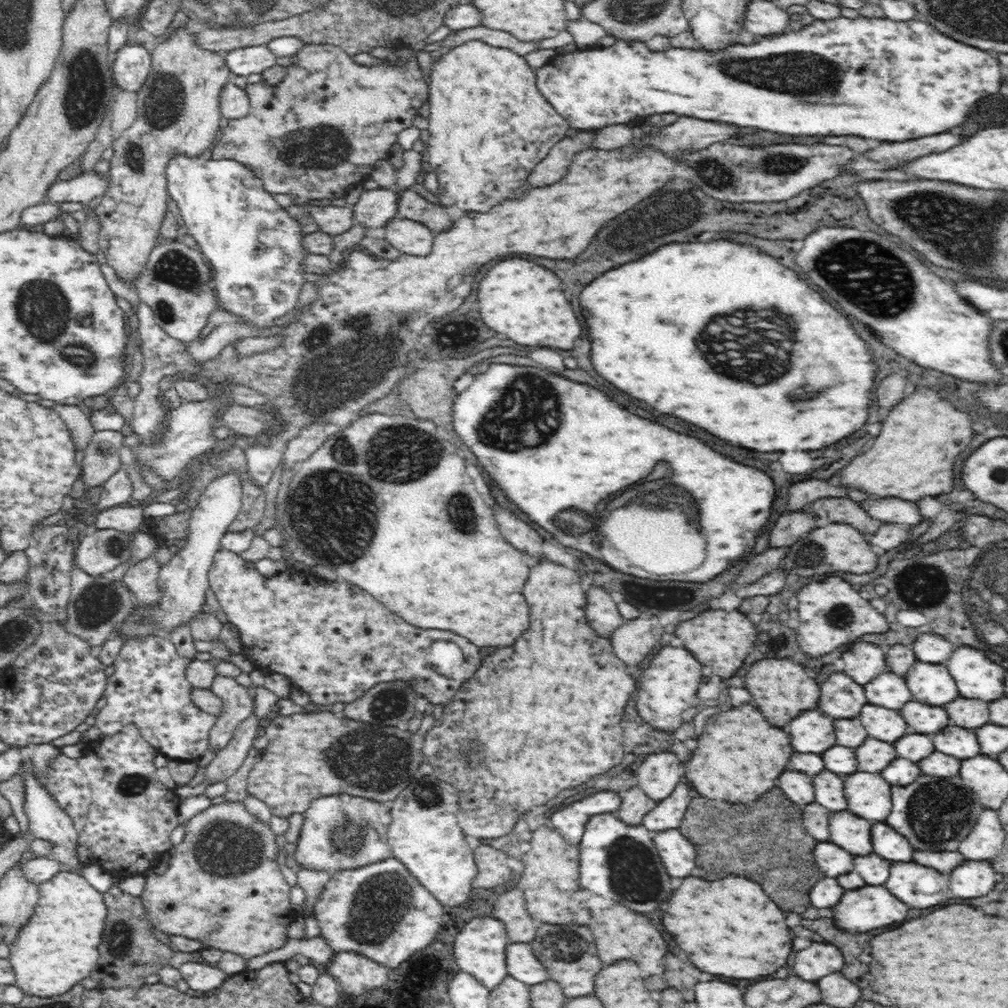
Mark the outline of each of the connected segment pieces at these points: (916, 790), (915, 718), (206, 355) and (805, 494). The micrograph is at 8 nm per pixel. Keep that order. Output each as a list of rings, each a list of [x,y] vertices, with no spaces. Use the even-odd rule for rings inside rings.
[[[920,774],[906,786],[891,785],[891,797],[892,812],[886,824],[906,836],[916,850],[958,850],[960,840],[970,834],[985,809],[960,776],[938,778]],[[956,814],[958,818],[954,818]]]
[[[906,702],[900,710],[910,730],[914,728],[918,734],[934,734],[948,726],[948,714],[942,706],[924,706],[920,702]]]
[[[221,324],[216,326],[205,338],[198,338],[188,346],[188,353],[196,359],[196,363],[206,363],[216,359],[229,342],[234,342],[245,336],[255,335],[248,330],[246,324]]]
[[[830,479],[806,480],[790,486],[788,498],[788,511],[801,510],[810,506],[811,502],[822,497],[842,497],[848,494],[844,486],[835,486]]]

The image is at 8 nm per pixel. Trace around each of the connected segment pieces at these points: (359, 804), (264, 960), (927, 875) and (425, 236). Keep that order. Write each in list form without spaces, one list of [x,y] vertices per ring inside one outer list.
[[[345,793],[328,794],[313,801],[303,816],[304,826],[295,851],[300,870],[358,869],[393,856],[388,844],[391,810],[386,803]]]
[[[321,934],[308,939],[289,939],[283,947],[269,950],[262,956],[255,956],[247,960],[247,968],[252,970],[263,969],[266,964],[288,960],[294,954],[303,954],[312,962],[326,964],[336,952],[332,950],[332,947]]]
[[[894,862],[884,886],[912,908],[930,908],[950,898],[948,874],[914,862]]]
[[[392,219],[385,228],[385,239],[404,254],[428,256],[431,253],[436,234],[422,223]]]

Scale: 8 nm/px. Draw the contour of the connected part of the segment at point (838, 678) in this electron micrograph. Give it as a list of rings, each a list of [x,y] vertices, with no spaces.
[[[842,672],[830,674],[822,684],[820,684],[820,702],[818,708],[832,716],[832,718],[854,718],[858,717],[860,710],[866,704],[864,688],[852,678],[848,678]]]

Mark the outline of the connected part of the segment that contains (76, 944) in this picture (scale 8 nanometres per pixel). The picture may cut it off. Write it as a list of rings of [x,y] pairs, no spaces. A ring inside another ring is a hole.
[[[62,870],[52,878],[41,882],[39,895],[31,918],[9,937],[8,961],[15,972],[16,985],[25,995],[49,997],[68,992],[92,972],[99,958],[98,946],[107,919],[107,907],[103,893],[98,892],[81,874],[71,873],[68,870]]]

